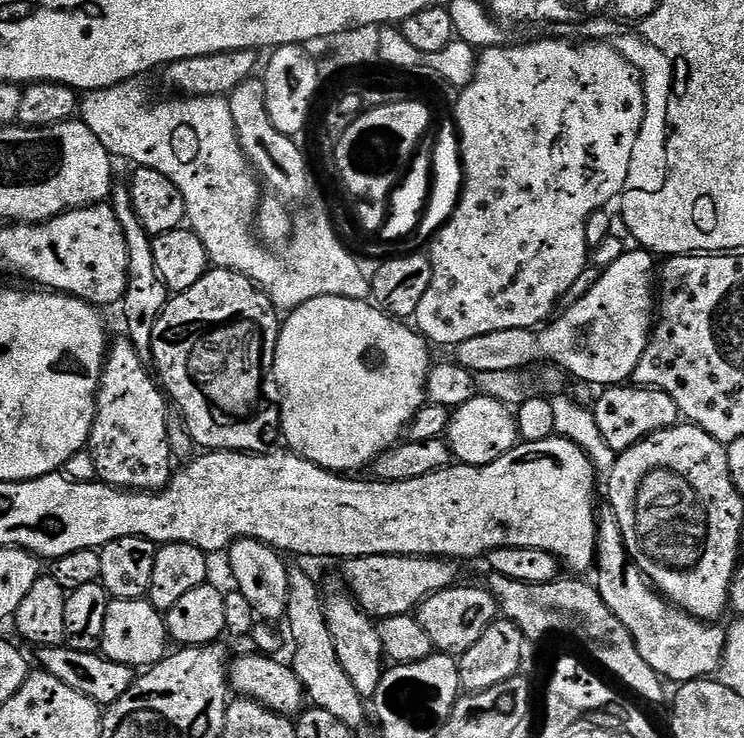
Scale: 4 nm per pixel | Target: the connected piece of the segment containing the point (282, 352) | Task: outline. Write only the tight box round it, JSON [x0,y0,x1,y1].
[271,296,434,474]

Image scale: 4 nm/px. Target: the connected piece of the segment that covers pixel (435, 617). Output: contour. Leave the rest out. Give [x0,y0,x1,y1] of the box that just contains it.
[415,586,498,658]

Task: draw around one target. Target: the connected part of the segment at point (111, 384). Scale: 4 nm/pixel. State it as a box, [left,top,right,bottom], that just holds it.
[90,339,174,492]

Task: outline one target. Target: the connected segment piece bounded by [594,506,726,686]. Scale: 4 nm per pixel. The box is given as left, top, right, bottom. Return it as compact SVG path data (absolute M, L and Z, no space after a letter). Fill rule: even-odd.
M608 506L601 507L596 517L594 568L595 571L600 571L600 577L595 577L594 583L600 592L602 602L606 602L606 606L610 606L614 618L618 618L618 622L622 622L622 626L626 626L626 630L630 630L630 634L638 646L638 654L642 654L642 658L646 658L646 666L650 666L650 670L657 672L665 681L673 680L673 685L676 686L688 684L692 680L702 680L719 673L720 662L724 658L725 629L723 627L720 629L719 623L699 620L684 609L669 604L648 583L647 578L640 573L639 566L628 557L628 551L622 538L622 526L618 526L618 518Z

